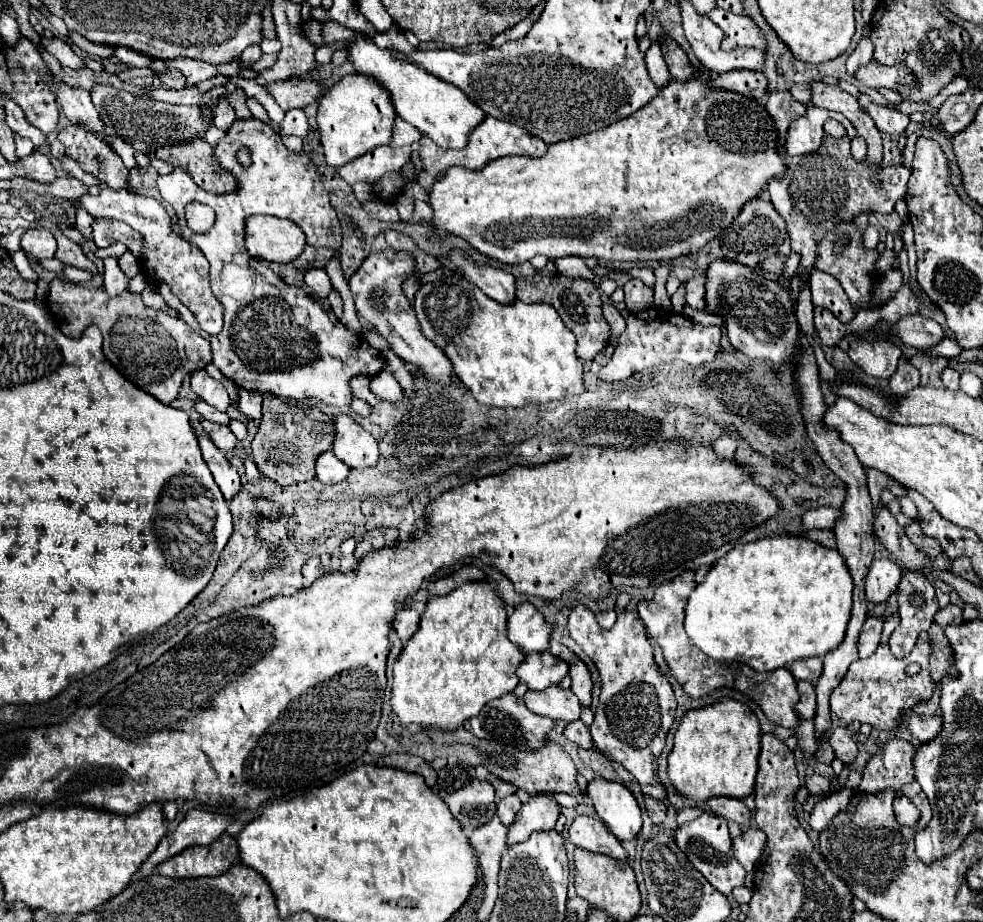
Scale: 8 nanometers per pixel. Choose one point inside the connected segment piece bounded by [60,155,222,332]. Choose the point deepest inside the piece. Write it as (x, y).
(168, 258)

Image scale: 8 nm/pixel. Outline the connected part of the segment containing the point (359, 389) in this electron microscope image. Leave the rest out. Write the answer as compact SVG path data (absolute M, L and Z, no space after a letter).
M354 376L350 380L350 390L352 390L352 396L360 398L360 400L366 400L370 406L376 406L378 404L378 398L374 398L374 394L370 394L370 378L366 376Z

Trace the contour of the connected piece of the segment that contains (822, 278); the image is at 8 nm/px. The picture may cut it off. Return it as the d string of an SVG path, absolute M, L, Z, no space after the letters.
M820 270L810 272L810 290L812 290L812 302L814 306L828 308L840 322L850 322L856 314L854 306L850 306L850 300L846 298L846 292L842 290L840 282L824 274Z

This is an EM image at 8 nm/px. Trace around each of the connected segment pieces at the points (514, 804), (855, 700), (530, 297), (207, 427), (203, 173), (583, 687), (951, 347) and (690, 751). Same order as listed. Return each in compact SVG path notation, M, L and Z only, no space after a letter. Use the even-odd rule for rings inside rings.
M512 794L512 796L508 796L508 798L504 798L504 800L498 802L496 816L502 820L504 826L510 826L510 824L514 822L514 816L518 814L520 806L522 806L522 804L520 804L520 798L518 798L516 794Z
M896 614L888 616L884 620L884 630L882 630L884 644L878 646L878 650L872 658L852 662L846 676L842 678L842 682L832 690L830 708L844 722L850 724L850 722L858 720L858 722L866 722L866 724L870 724L874 728L880 728L880 730L894 730L902 710L912 708L918 700L924 702L932 696L936 684L930 680L930 672L928 672L928 656L930 656L928 634L922 632L918 636L918 642L916 642L912 654L904 660L898 660L898 658L894 658L894 654L890 652L890 646L888 646L890 634L896 630L896 626L898 626L898 616ZM912 662L920 664L920 668L922 668L914 676L906 674L906 666L912 664Z
M534 274L530 278L518 278L516 280L516 298L522 302L546 302L556 308L564 324L574 332L576 336L576 354L580 360L594 360L594 356L608 346L610 342L610 324L602 316L602 300L600 290L590 280L572 280L562 274L554 276L542 276Z
M202 420L202 428L204 428L204 432L212 438L212 442L214 442L220 450L230 452L230 450L236 448L238 440L236 440L236 436L230 432L228 426L220 426L220 424L214 424L214 422L208 422L208 420Z
M204 138L174 142L146 152L150 158L160 158L170 166L186 166L194 182L212 194L228 194L236 190L236 180L230 172L222 170L212 156L212 146Z
M552 640L550 642L550 652L558 658L562 658L564 662L568 662L570 666L570 678L572 678L572 692L578 696L582 706L590 704L590 694L592 694L592 680L590 680L590 672L586 668L586 664L574 654L570 652L564 644Z
M945 338L944 340L942 340L942 342L939 342L932 348L928 348L928 350L919 349L919 351L933 356L940 355L950 358L959 355L963 351L963 349L957 344L954 339Z
M722 698L714 704L688 710L674 736L674 748L668 756L668 776L674 788L704 802L712 796L746 798L754 792L758 756L760 756L760 722L756 714L734 698Z

